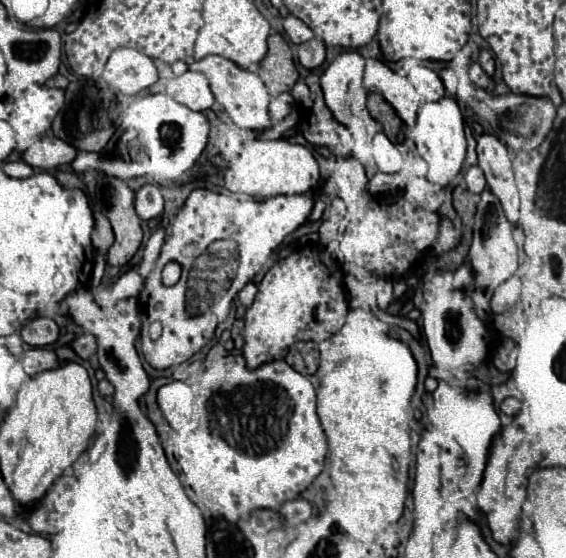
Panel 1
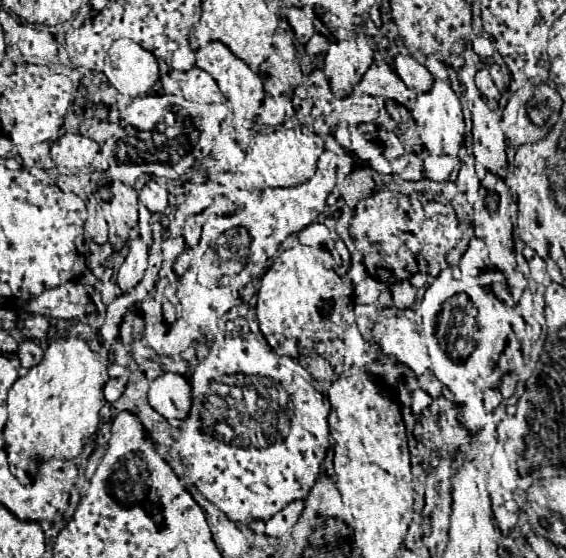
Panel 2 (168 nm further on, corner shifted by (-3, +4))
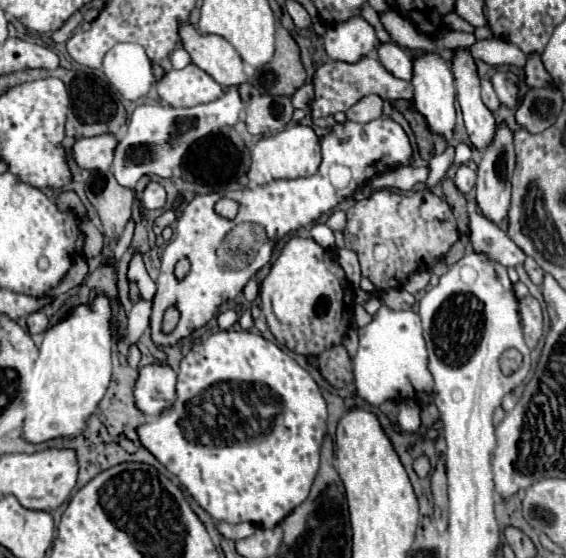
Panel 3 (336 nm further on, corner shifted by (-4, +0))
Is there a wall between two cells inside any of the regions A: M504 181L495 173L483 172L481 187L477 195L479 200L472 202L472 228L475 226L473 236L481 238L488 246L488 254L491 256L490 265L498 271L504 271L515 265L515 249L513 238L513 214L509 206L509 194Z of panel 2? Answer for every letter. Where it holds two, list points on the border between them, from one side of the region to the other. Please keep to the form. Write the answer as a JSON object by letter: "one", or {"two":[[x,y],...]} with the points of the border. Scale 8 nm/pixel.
{"A":"one"}

